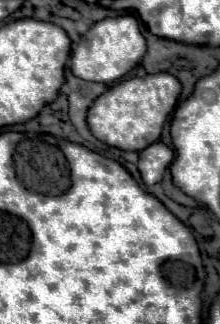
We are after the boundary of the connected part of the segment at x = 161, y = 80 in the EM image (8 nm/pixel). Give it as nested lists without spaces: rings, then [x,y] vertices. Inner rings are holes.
[[[167,72],[147,74],[145,78],[135,76],[121,80],[93,102],[93,106],[87,112],[89,128],[95,138],[109,146],[141,152],[143,148],[159,140],[163,124],[167,122],[169,114],[173,112],[179,100],[181,88],[181,82]]]

